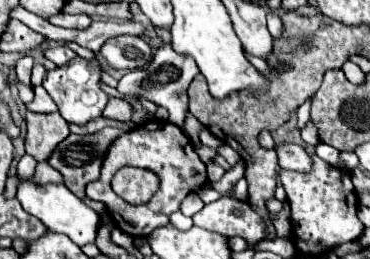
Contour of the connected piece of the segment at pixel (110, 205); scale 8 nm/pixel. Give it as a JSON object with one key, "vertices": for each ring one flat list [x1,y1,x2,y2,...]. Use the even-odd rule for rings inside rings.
{"vertices":[[149,119,147,123,139,125,137,129,131,129,129,133,119,135,111,147,105,153,103,159,103,169,97,181,91,181,91,185,87,185,87,197,93,201,101,201,107,211,111,213,115,225,131,235,131,237,139,237,139,233,151,233,157,227,165,225,165,219,179,211,181,201,195,191,197,185,205,185,207,183,207,173,205,173,205,165,199,159,199,155,195,153,189,137,177,127,171,125,167,121,159,121,159,119],[123,165,131,165,131,167,141,167,141,169,149,169,159,177,159,191,151,197,149,203,145,205,129,205,127,201,123,201,119,195,111,193,111,179,117,173,117,169,121,169]]}

